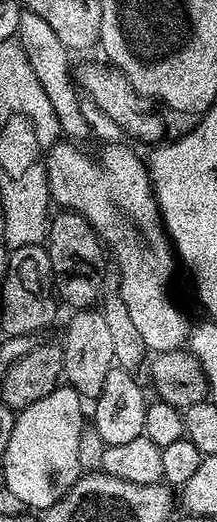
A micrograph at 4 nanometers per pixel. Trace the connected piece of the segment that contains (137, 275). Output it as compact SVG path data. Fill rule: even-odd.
M59 140L50 147L48 153L45 155L46 171L48 172L48 184L50 185L50 196L55 203L59 202L59 207L62 210L75 210L80 216L84 216L84 220L88 220L88 224L92 224L92 228L96 233L104 239L105 245L118 257L116 260L116 267L120 272L120 290L123 294L125 307L128 308L128 313L132 316L133 325L137 327L137 331L140 332L141 339L144 340L147 351L161 352L164 350L177 350L187 345L190 336L190 327L192 325L191 319L186 319L186 314L177 306L176 303L170 299L170 277L174 274L174 262L176 266L176 255L172 249L172 243L162 225L162 214L158 210L158 202L154 198L154 186L150 182L150 172L147 163L134 150L129 150L125 144L106 144L101 147L102 155L99 156L98 162L94 158L89 158L84 151L81 150L81 145L75 144L70 140ZM126 217L130 220L131 224L142 233L142 240L138 238L126 238Z

